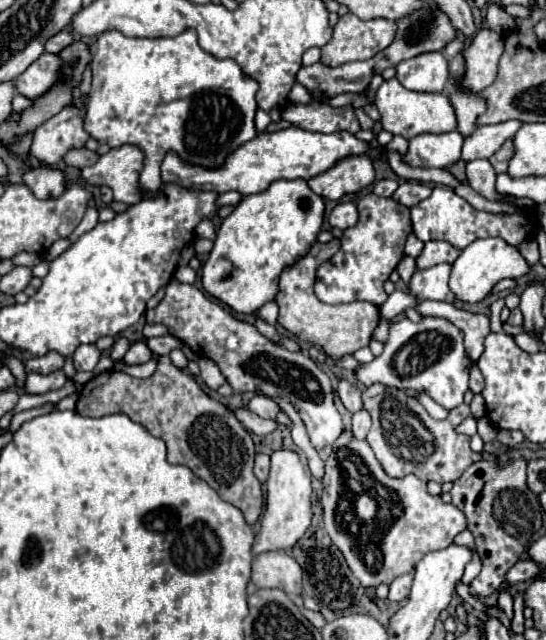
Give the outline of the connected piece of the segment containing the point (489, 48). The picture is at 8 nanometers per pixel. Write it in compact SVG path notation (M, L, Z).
M482 28L472 38L472 44L462 52L464 74L460 86L466 92L480 92L496 80L498 58L504 52L504 38L498 32Z

